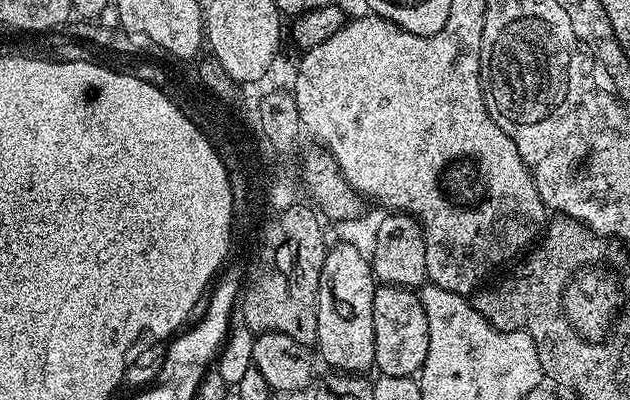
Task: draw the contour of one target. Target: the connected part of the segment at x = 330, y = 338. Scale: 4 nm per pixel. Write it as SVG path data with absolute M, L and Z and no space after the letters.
M339 241L328 250L319 274L319 304L317 305L317 352L328 363L328 368L339 373L367 373L375 365L373 341L373 297L377 280L371 274L368 256L354 243Z

